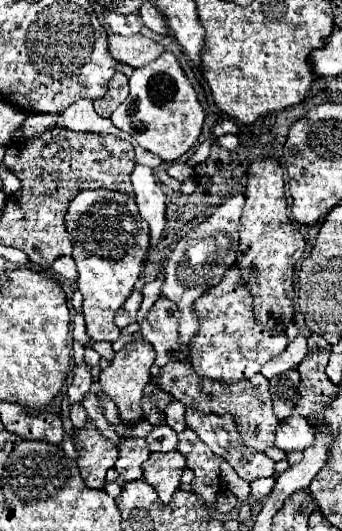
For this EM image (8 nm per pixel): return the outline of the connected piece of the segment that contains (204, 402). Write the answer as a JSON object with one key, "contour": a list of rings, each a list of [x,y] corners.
{"contour":[[[171,362],[161,368],[159,376],[153,376],[145,387],[143,400],[143,416],[151,422],[152,425],[165,422],[164,418],[157,412],[157,408],[152,406],[151,390],[154,386],[161,387],[165,392],[173,394],[175,400],[183,402],[185,408],[195,408],[197,412],[211,412],[211,414],[225,414],[231,412],[235,416],[235,424],[239,428],[243,444],[247,448],[253,448],[257,452],[263,452],[265,448],[273,446],[275,440],[275,430],[279,426],[279,420],[273,414],[271,406],[271,394],[269,394],[269,380],[263,374],[255,374],[249,380],[241,380],[239,384],[223,384],[217,380],[207,380],[203,376],[197,376],[191,362]]]}

